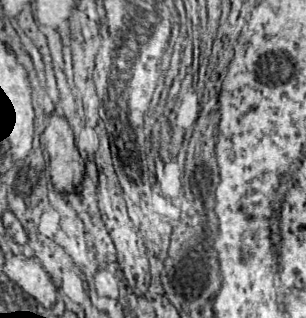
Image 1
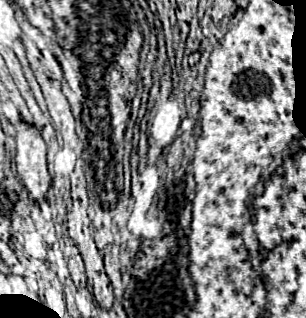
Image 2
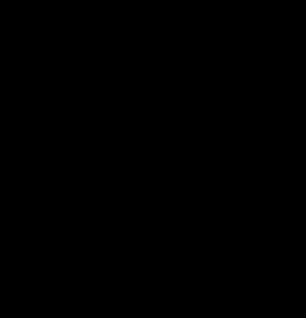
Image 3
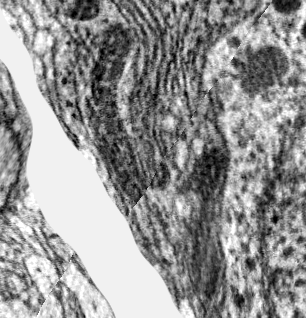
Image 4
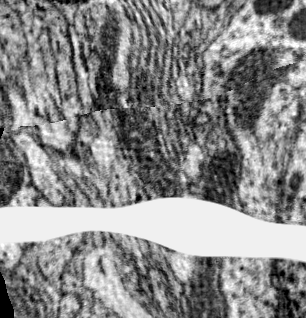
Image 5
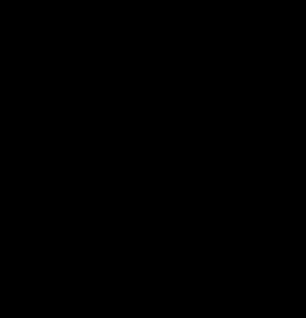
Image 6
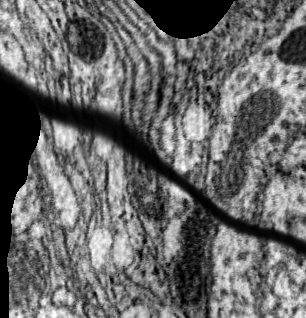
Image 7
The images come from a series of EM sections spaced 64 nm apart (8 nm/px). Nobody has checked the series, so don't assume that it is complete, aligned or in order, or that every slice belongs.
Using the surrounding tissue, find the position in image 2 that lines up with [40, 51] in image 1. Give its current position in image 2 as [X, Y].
[4, 71]

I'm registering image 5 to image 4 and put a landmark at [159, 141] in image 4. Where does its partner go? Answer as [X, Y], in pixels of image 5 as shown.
[188, 126]

